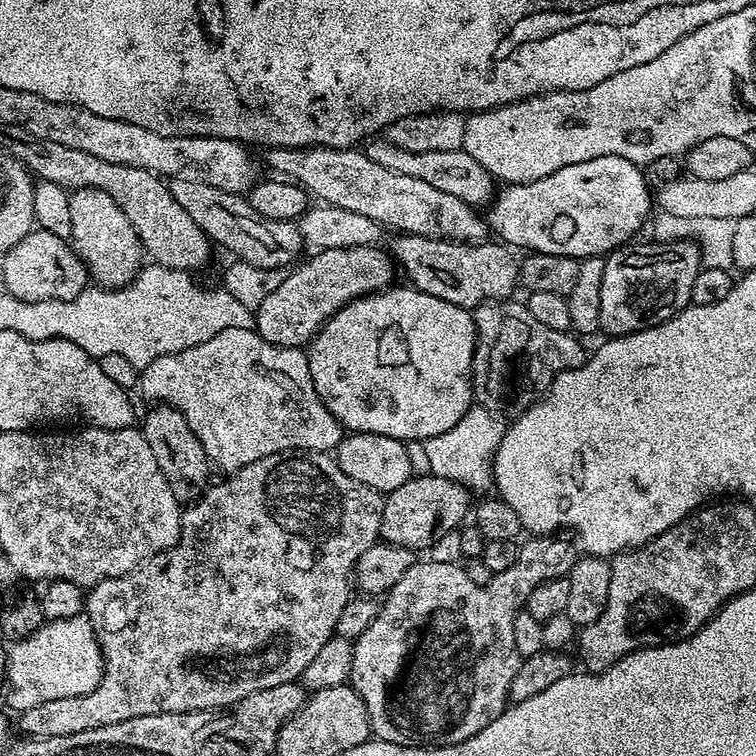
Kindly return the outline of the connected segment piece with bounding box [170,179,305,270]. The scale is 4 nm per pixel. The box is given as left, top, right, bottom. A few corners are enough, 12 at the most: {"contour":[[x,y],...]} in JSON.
{"contour":[[173,179],[178,206],[237,261],[284,270],[297,221],[262,218],[247,195]]}

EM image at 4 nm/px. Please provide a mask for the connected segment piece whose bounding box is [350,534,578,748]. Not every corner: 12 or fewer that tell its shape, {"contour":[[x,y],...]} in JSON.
{"contour":[[560,534],[478,585],[429,558],[352,646],[372,736],[486,730],[522,663],[514,618],[567,576]]}

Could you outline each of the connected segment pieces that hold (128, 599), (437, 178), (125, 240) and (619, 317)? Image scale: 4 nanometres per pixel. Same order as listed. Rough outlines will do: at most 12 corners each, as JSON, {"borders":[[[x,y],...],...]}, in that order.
{"borders":[[[326,452],[213,483],[91,585],[30,736],[228,710],[336,636],[384,496]],[[367,141],[370,162],[419,178],[473,206],[494,196],[494,177],[462,150],[398,150]],[[105,191],[70,195],[70,243],[102,288],[122,288],[143,244]],[[629,243],[605,259],[609,337],[692,303],[700,246]]]}

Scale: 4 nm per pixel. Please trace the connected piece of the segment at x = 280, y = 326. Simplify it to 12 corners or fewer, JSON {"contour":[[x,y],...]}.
{"contour":[[366,244],[309,255],[255,308],[254,330],[303,349],[339,308],[393,283]]}

